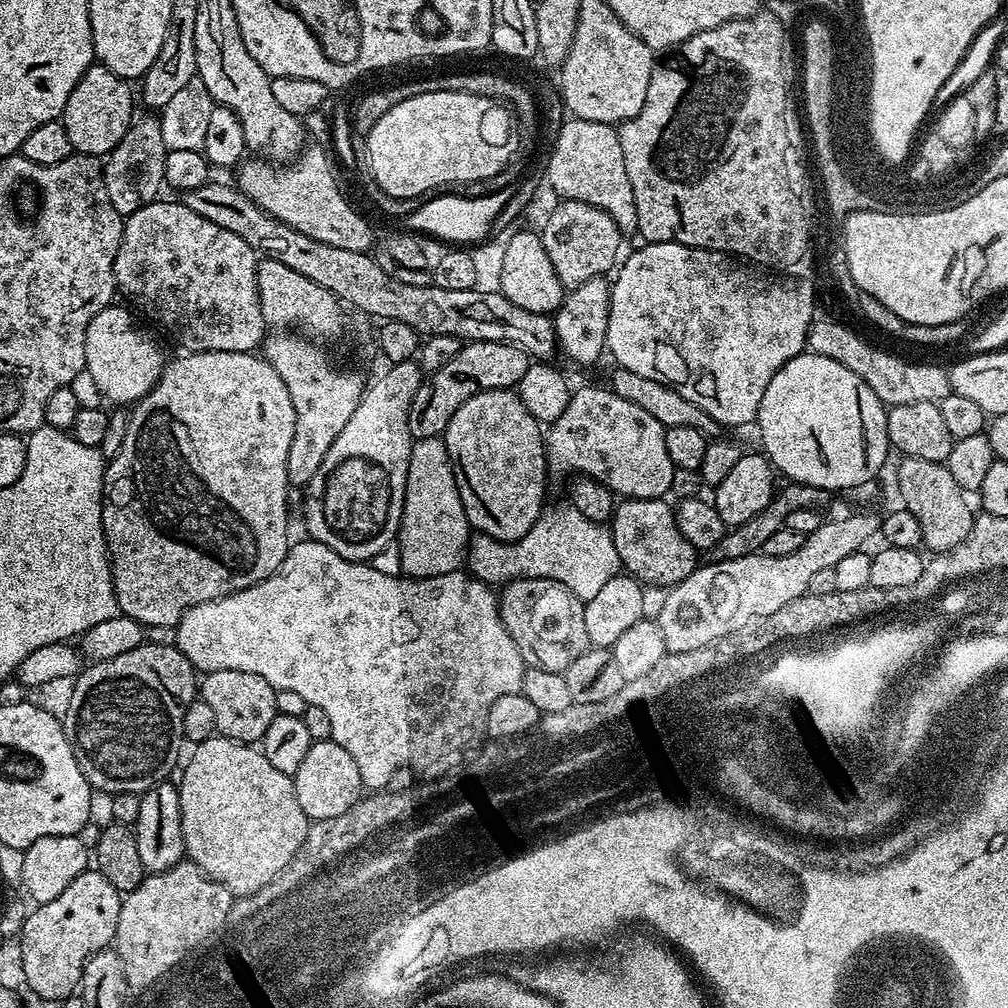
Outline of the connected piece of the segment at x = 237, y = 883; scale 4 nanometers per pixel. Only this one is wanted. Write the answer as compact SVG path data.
M217 734L191 750L192 757L178 779L182 838L187 859L197 864L211 880L229 888L233 897L254 894L292 861L308 833L310 821L302 806L298 806L292 778L270 766L259 747L241 744L229 736Z

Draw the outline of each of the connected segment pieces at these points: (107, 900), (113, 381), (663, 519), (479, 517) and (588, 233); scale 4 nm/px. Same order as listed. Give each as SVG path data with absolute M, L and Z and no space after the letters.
M89 870L78 874L78 878L74 878L62 894L58 894L58 898L36 905L34 914L22 926L20 938L25 982L34 995L44 1000L63 1002L80 988L88 959L96 952L105 951L117 939L117 932L121 930L118 924L121 899L122 893L99 870Z
M109 306L94 314L86 330L86 369L105 401L113 400L116 406L132 406L158 382L166 367L166 355L127 307L116 307Z
M667 499L630 500L617 503L610 521L614 550L618 550L620 567L627 575L635 576L641 585L653 584L659 590L673 588L698 567L698 550L682 538L682 530L676 525L673 505Z
M499 388L466 398L466 402L462 402L458 410L454 410L454 418L450 418L442 439L450 454L458 494L466 510L469 529L495 540L521 540L545 511L544 483L547 482L548 476L550 477L550 469L542 425L536 421L534 414L530 414L530 410L526 410L519 391Z
M573 200L561 201L557 205L540 228L540 240L559 281L565 289L571 290L588 282L590 278L607 275L607 271L617 265L624 236L618 230L617 223L598 207Z

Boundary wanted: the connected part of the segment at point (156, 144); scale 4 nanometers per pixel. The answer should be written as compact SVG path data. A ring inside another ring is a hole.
M157 117L142 118L133 121L122 142L110 152L103 163L106 190L114 205L114 210L128 217L142 206L151 204L164 188L165 154L167 148L162 136L162 128Z

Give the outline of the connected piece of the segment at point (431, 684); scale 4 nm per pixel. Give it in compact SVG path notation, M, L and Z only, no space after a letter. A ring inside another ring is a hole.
M304 538L301 544L293 543L278 570L265 580L259 580L254 586L232 592L217 600L202 602L186 610L186 614L174 629L174 635L176 649L186 654L193 668L201 673L207 674L214 670L246 670L250 674L266 678L266 682L270 682L274 689L296 691L301 698L306 698L308 706L319 706L326 713L326 718L330 718L332 743L342 746L342 750L348 751L350 758L354 758L358 774L362 774L362 782L368 790L381 790L388 781L388 775L394 774L395 768L400 768L403 764L424 768L428 776L446 774L451 764L456 764L456 760L460 760L460 752L466 751L468 743L476 744L480 740L479 736L485 735L490 706L498 702L502 694L514 694L524 687L526 661L502 622L497 593L484 581L477 580L464 570L421 580L403 574L382 574L374 570L371 563L342 558L334 554L330 546L311 538Z

